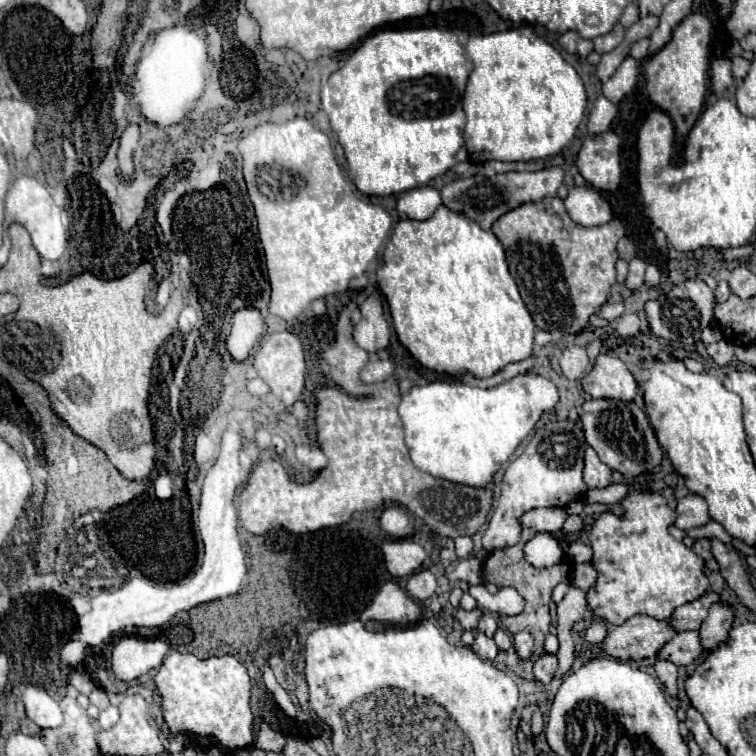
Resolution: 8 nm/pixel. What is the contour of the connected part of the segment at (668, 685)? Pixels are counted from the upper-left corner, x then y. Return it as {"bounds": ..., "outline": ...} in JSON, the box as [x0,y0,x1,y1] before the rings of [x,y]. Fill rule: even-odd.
{"bounds":[654,658,678,696],"outline":[[[658,658],[656,664],[654,664],[654,670],[656,670],[656,676],[660,678],[660,682],[664,684],[666,692],[668,692],[670,696],[676,696],[676,694],[678,694],[678,686],[676,686],[678,666],[672,664],[670,660],[662,660],[662,658]]]}

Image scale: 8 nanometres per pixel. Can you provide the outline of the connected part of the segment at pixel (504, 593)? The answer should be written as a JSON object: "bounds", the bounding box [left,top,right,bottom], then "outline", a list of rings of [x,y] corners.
{"bounds":[468,584,524,614],"outline":[[[484,584],[470,586],[468,594],[472,594],[478,600],[478,606],[484,610],[490,610],[494,614],[520,614],[524,610],[524,598],[514,588],[500,588],[498,594],[490,594]]]}

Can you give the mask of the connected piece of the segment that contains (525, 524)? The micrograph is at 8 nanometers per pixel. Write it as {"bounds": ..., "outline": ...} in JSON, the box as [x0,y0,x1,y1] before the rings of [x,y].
{"bounds":[520,508,566,532],"outline":[[[536,508],[526,512],[520,518],[522,528],[532,528],[538,532],[558,532],[566,520],[566,512],[562,508]]]}

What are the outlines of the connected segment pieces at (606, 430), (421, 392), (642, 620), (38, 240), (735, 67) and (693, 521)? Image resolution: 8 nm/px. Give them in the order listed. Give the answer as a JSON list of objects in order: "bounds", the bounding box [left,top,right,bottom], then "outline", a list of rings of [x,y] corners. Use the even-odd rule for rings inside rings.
[{"bounds":[580,398,662,478],"outline":[[[588,398],[580,410],[580,422],[584,428],[586,442],[596,450],[598,458],[612,470],[622,472],[626,478],[632,478],[640,472],[660,470],[662,450],[658,446],[654,428],[650,426],[644,410],[640,410],[634,402]]]},{"bounds":[398,374,558,488],"outline":[[[518,374],[508,382],[502,382],[494,388],[470,388],[468,384],[456,382],[444,382],[436,380],[426,386],[412,386],[408,394],[402,396],[398,404],[398,414],[404,424],[406,434],[406,446],[410,450],[412,462],[428,472],[434,478],[442,478],[454,484],[474,486],[482,488],[486,486],[492,476],[510,460],[512,452],[520,446],[520,442],[528,436],[528,432],[534,428],[534,424],[540,420],[544,412],[554,410],[558,402],[558,390],[556,386],[538,374]]]},{"bounds":[600,616,676,660],"outline":[[[632,616],[616,626],[600,642],[602,650],[616,660],[644,660],[656,656],[676,632],[668,622],[648,616]]]},{"bounds":[6,176,68,260],"outline":[[[22,176],[22,178],[18,178],[12,184],[12,188],[10,188],[8,196],[6,196],[6,226],[10,222],[18,222],[18,224],[26,226],[26,230],[32,236],[34,248],[38,250],[38,254],[42,258],[46,258],[46,260],[58,260],[66,252],[68,230],[66,230],[66,226],[62,222],[60,210],[54,206],[54,200],[48,194],[46,186],[42,186],[36,178]]]},{"bounds":[732,58,750,82],"outline":[[[732,58],[732,76],[740,82],[750,70],[750,62],[744,58]]]},{"bounds":[676,494,710,530],"outline":[[[688,494],[678,502],[678,508],[676,508],[676,526],[678,528],[690,530],[690,528],[700,528],[708,522],[710,522],[708,504],[702,496]]]}]

